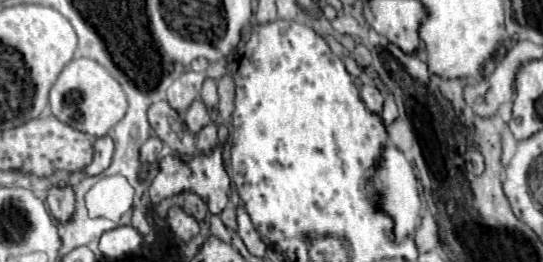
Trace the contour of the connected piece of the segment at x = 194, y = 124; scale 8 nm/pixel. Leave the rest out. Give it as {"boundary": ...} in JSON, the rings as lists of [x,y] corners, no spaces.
{"boundary":[[[196,99],[192,105],[190,105],[190,109],[186,111],[186,115],[184,115],[184,123],[186,123],[186,127],[192,131],[192,133],[198,133],[204,125],[208,125],[212,119],[210,119],[210,115],[208,115],[208,107],[204,105],[204,101],[202,99]]]}

